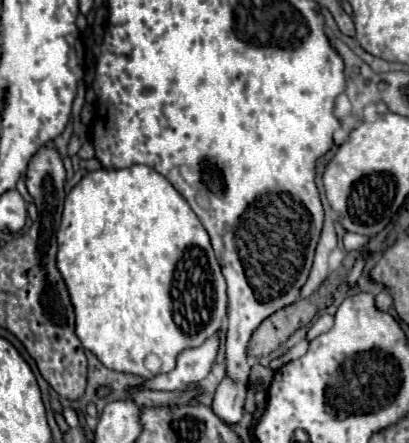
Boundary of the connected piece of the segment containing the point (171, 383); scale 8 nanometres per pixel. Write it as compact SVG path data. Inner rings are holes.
M218 336L208 338L200 348L188 348L178 356L178 364L170 374L158 374L146 380L152 390L186 390L190 384L200 382L210 372L218 352Z

